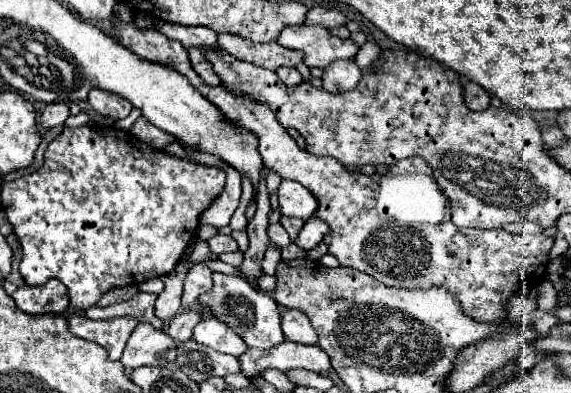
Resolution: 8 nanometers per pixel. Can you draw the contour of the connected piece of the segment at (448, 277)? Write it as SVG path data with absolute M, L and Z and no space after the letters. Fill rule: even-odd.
M112 17L112 23L114 23L118 39L124 47L132 49L132 53L136 53L138 57L142 57L146 61L172 67L180 75L188 77L192 87L196 85L196 89L214 107L218 107L220 115L228 123L254 133L258 137L258 153L270 171L276 171L282 179L292 179L292 181L304 183L304 187L308 187L316 195L316 199L320 203L316 217L320 217L322 221L326 221L330 225L330 233L324 239L324 243L328 245L328 253L334 255L340 261L340 265L368 273L370 277L384 283L386 287L402 287L402 289L442 287L442 289L450 291L452 295L456 295L456 299L464 307L464 313L468 313L470 317L476 317L476 321L500 321L500 317L508 317L504 311L504 305L514 297L518 285L522 285L526 275L534 273L536 279L542 279L542 273L546 271L546 265L548 265L548 253L554 245L554 237L550 237L550 235L514 235L504 229L492 229L492 231L462 229L460 231L460 227L456 227L450 221L448 197L438 187L436 179L432 177L432 169L426 165L426 161L422 157L408 157L408 159L398 161L398 165L396 165L398 167L398 183L396 185L394 183L386 185L380 173L368 177L360 171L348 171L340 161L336 161L332 157L316 157L316 155L300 149L296 145L296 141L286 133L286 129L276 121L276 117L272 117L272 111L264 109L264 105L248 105L248 101L236 101L236 97L232 97L232 93L228 93L222 85L218 85L218 87L204 85L204 81L200 81L200 77L196 77L196 73L190 65L188 51L178 41L164 37L156 29L140 31L140 29L136 29L134 23L126 25L126 23L120 23L116 17Z

